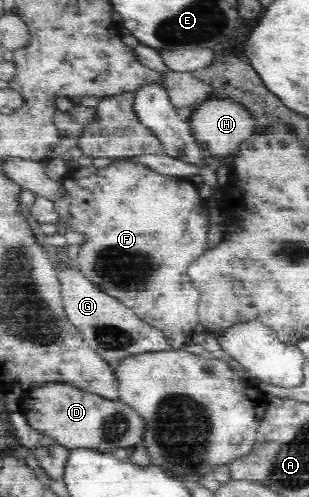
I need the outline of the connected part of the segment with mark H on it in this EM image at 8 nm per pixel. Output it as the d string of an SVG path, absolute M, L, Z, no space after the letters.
M212 94L204 100L200 107L188 119L193 135L208 142L209 155L224 158L233 152L258 129L256 119L250 110L239 101L229 97L218 97Z

